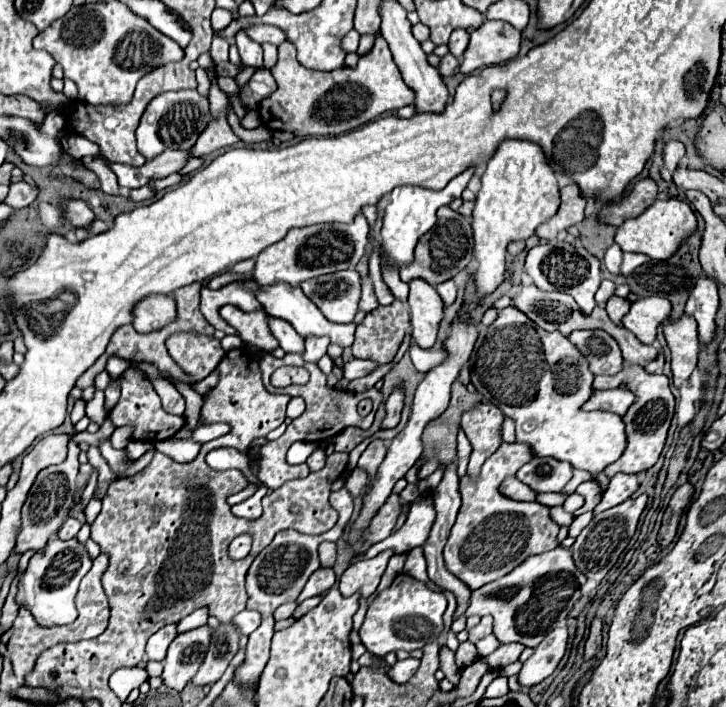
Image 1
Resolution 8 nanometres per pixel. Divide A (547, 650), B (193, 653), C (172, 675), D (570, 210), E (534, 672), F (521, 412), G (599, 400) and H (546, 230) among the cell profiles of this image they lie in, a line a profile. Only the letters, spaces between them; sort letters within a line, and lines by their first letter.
A E
B C
D H
F
G

